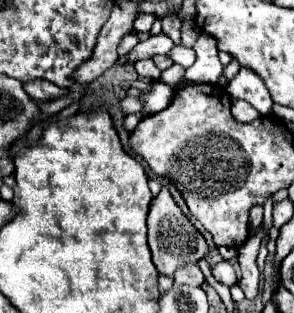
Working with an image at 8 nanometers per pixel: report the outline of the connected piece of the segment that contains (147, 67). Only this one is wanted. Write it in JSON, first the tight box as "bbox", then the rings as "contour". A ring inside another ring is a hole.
{"bbox":[135,60,161,80],"contour":[[[151,60],[135,62],[135,70],[137,70],[139,78],[143,78],[143,80],[157,80],[161,76],[159,74],[159,68],[155,68],[155,64]]]}

